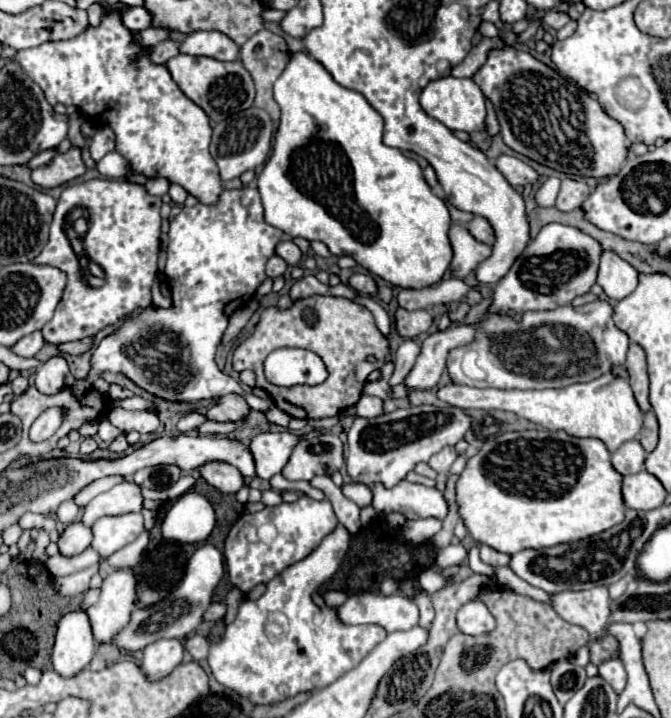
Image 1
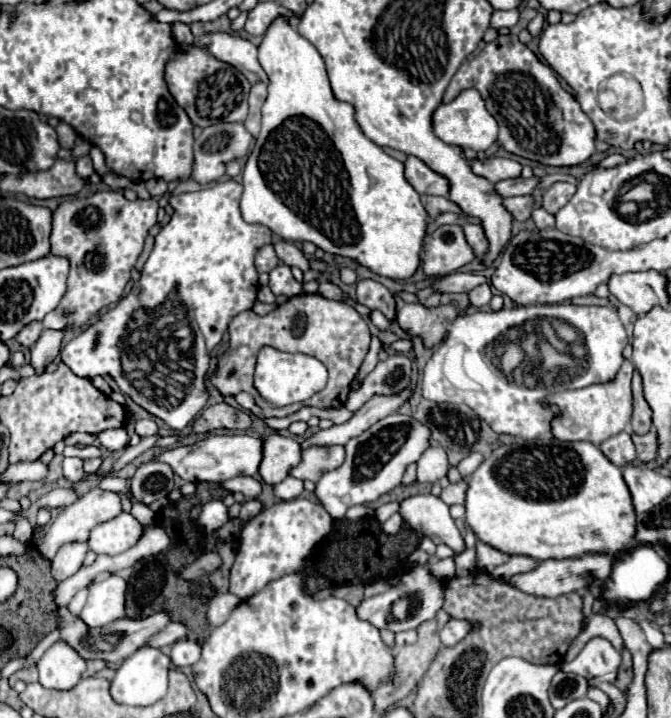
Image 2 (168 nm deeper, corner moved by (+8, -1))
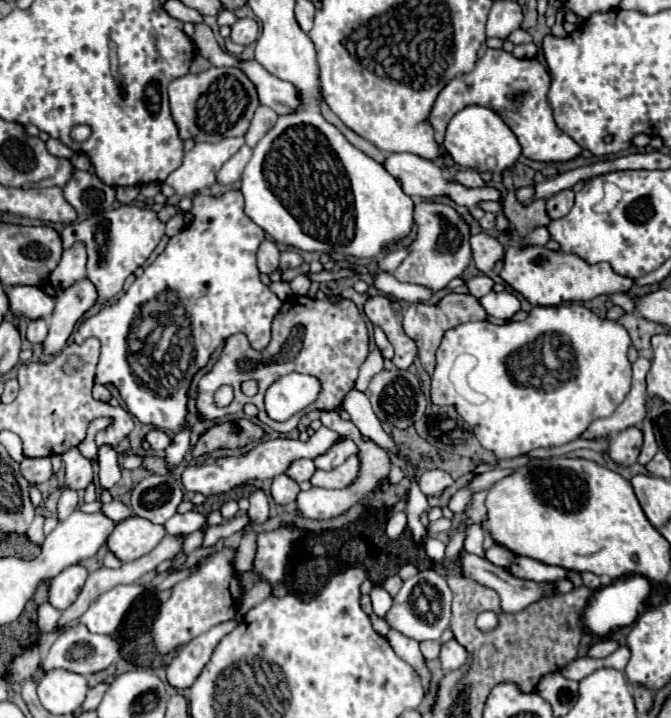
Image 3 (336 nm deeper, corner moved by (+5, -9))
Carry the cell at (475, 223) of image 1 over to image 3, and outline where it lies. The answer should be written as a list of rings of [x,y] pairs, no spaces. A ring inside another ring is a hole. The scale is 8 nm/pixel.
[[[486,233],[472,235],[470,237],[470,243],[472,243],[472,259],[474,259],[474,265],[478,269],[482,269],[482,273],[488,273],[494,267],[494,263],[500,261],[502,255],[504,255],[504,249],[498,243],[498,239],[496,237],[490,237]]]

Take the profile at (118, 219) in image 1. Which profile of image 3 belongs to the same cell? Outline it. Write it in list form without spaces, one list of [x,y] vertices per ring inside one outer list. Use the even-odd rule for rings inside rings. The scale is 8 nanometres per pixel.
[[[122,205],[118,209],[104,211],[84,221],[74,221],[66,225],[60,237],[64,249],[70,249],[76,241],[84,243],[88,251],[86,277],[94,283],[98,291],[96,303],[106,305],[112,297],[116,297],[122,291],[126,277],[132,275],[138,267],[142,267],[144,261],[150,257],[152,249],[160,243],[160,239],[164,237],[164,223],[158,221],[154,211],[146,211],[136,205]]]

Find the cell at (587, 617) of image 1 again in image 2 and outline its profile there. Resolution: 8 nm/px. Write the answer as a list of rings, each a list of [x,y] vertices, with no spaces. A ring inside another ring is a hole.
[[[595,637],[571,663],[563,665],[563,671],[583,675],[589,689],[599,689],[599,683],[615,683],[619,665],[621,653],[607,639]]]

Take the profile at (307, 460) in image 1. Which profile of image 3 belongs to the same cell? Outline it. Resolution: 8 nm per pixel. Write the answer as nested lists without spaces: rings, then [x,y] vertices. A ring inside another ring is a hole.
[[[352,455],[344,461],[344,465],[332,469],[332,471],[322,471],[318,469],[310,483],[316,487],[326,487],[326,489],[342,489],[354,481],[354,475],[358,475],[358,455]]]

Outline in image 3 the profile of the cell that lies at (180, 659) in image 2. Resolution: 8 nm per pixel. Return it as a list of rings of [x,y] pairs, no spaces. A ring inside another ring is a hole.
[[[230,619],[226,623],[214,625],[210,631],[198,635],[196,639],[192,639],[168,665],[166,673],[168,673],[168,681],[170,685],[174,685],[176,689],[186,689],[194,683],[194,679],[200,675],[200,671],[204,669],[204,665],[210,661],[214,647],[218,645],[218,641],[230,633],[236,627],[236,619]]]

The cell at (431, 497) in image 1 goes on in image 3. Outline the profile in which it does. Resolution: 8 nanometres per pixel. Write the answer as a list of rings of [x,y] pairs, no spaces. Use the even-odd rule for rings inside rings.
[[[462,549],[458,553],[458,561],[460,561],[460,571],[466,577],[478,581],[484,587],[494,589],[500,595],[502,609],[506,613],[522,611],[524,607],[534,603],[534,599],[540,599],[542,595],[550,593],[550,591],[542,591],[542,587],[546,587],[546,583],[516,579],[506,569],[500,569],[500,567],[492,565],[488,559],[468,553],[466,549]]]

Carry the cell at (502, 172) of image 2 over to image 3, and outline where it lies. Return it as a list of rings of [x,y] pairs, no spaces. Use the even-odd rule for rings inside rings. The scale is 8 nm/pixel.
[[[472,169],[458,171],[454,179],[456,179],[456,181],[460,181],[462,185],[466,185],[466,187],[486,187],[486,183],[482,181],[482,177],[480,177],[476,171],[472,171]]]

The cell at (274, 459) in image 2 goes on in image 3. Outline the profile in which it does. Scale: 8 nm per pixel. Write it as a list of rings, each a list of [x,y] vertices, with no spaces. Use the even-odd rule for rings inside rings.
[[[296,459],[286,469],[286,475],[290,479],[294,479],[296,483],[302,483],[302,481],[308,481],[310,475],[314,475],[314,471],[316,471],[316,467],[314,467],[314,461],[312,459]]]

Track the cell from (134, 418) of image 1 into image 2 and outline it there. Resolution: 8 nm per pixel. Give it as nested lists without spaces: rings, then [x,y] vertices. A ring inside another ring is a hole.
[[[143,419],[143,421],[137,421],[135,431],[137,431],[141,437],[155,435],[155,433],[157,433],[157,423],[155,423],[153,419]]]

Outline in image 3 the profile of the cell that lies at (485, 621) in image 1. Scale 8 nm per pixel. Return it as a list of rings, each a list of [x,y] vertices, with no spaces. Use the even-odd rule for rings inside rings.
[[[450,639],[448,643],[442,645],[440,661],[442,661],[444,671],[454,671],[454,669],[462,667],[466,663],[466,657],[468,657],[466,649],[456,639]]]

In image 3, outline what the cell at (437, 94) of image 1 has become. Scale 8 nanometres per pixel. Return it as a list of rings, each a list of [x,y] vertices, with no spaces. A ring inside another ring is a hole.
[[[468,105],[450,119],[442,145],[448,151],[448,155],[454,159],[454,163],[480,171],[486,169],[488,157],[496,157],[498,171],[502,171],[504,167],[512,167],[520,157],[520,145],[516,141],[516,135],[510,131],[510,127],[492,109],[480,105]]]

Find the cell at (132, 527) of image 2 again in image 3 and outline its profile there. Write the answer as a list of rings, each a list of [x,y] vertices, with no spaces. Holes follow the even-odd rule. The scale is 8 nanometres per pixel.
[[[130,517],[116,525],[106,539],[106,547],[120,561],[128,563],[150,553],[166,535],[162,525],[154,525],[142,517]]]

